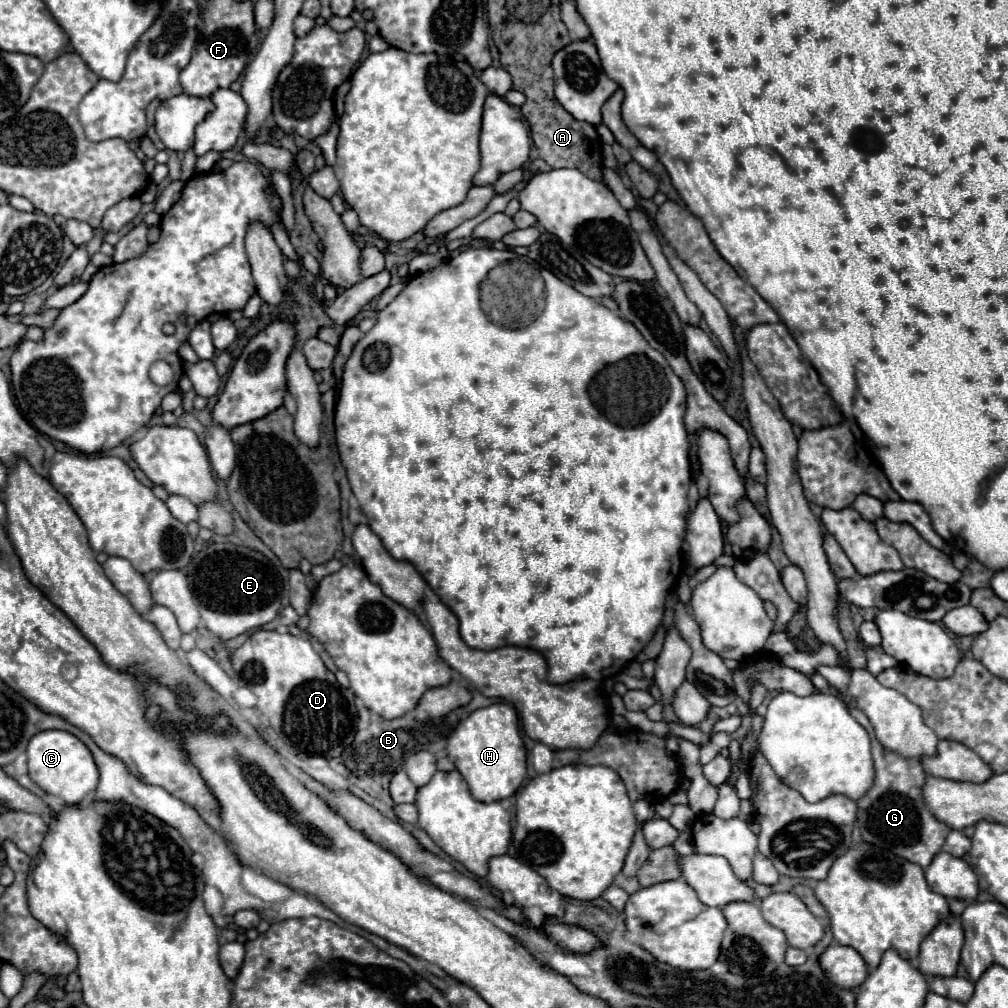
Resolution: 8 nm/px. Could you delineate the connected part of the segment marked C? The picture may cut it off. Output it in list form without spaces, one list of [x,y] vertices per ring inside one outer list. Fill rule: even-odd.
[[[44,730],[32,736],[28,744],[28,774],[44,790],[60,796],[68,804],[78,804],[98,784],[98,768],[92,752],[82,740],[64,730]]]

